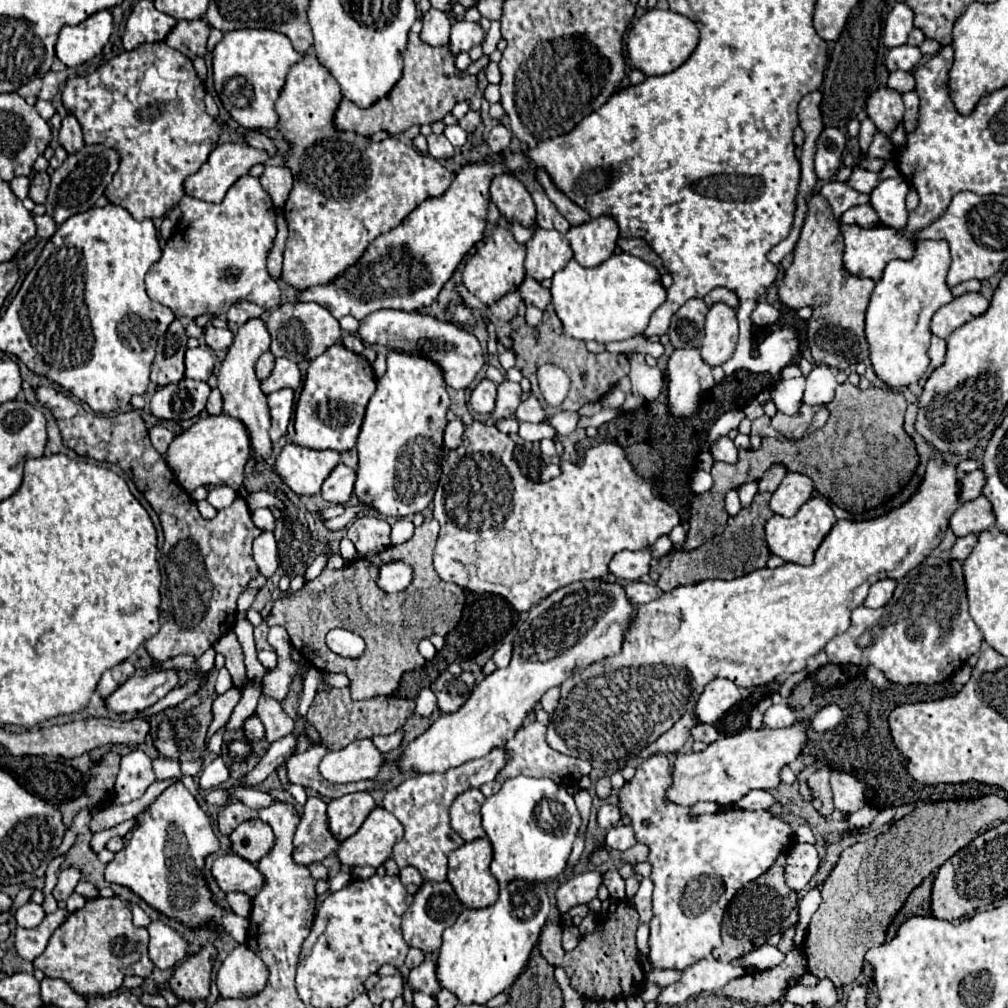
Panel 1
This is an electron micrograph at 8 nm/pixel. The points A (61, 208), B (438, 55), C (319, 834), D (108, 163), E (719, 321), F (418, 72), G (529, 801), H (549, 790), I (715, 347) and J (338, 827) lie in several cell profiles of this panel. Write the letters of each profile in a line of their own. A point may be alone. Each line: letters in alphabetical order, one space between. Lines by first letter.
A D
B F
C
E I
G H
J

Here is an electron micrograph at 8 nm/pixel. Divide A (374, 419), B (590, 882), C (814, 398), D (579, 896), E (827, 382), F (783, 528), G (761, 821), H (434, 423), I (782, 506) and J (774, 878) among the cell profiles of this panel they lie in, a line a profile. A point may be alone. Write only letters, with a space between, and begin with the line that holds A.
A H
B D
C E
F
G
I
J

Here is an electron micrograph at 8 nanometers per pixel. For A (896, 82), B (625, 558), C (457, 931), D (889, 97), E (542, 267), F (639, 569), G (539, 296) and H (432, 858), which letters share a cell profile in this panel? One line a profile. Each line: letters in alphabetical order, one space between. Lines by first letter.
A
B F
C
D
E
G
H

